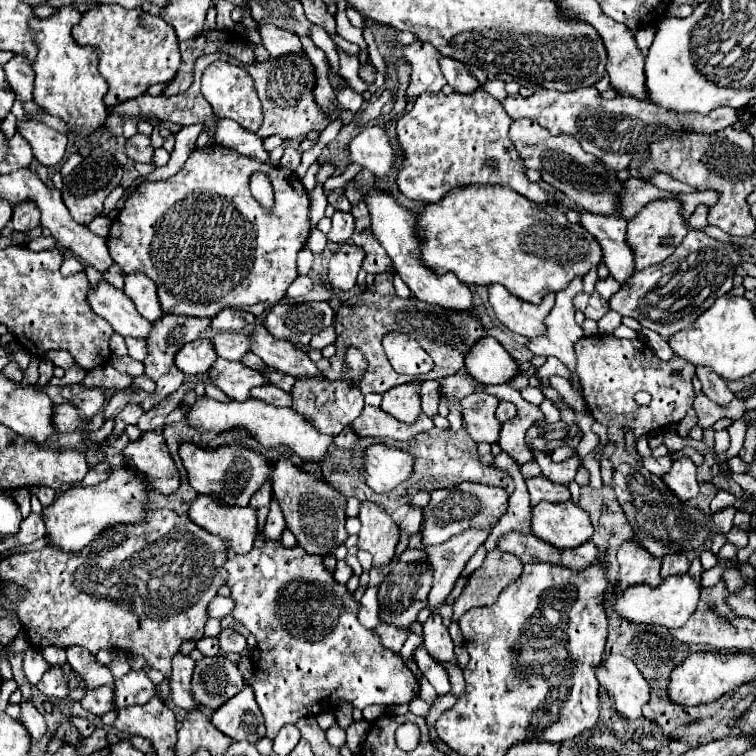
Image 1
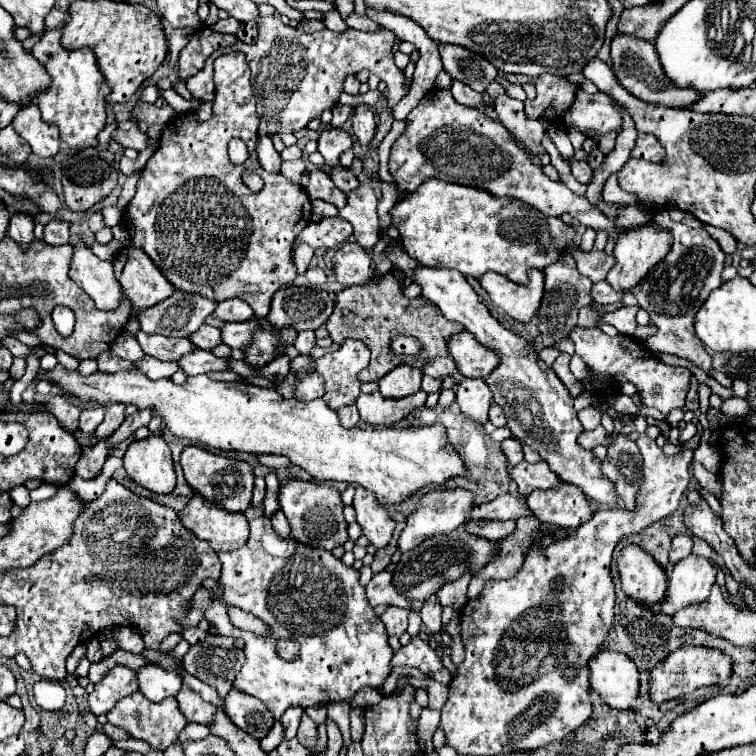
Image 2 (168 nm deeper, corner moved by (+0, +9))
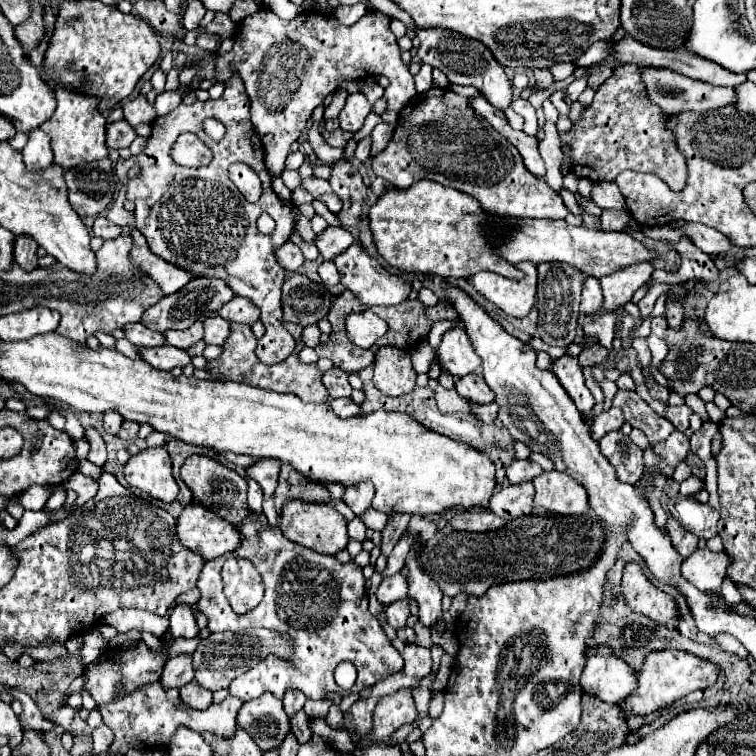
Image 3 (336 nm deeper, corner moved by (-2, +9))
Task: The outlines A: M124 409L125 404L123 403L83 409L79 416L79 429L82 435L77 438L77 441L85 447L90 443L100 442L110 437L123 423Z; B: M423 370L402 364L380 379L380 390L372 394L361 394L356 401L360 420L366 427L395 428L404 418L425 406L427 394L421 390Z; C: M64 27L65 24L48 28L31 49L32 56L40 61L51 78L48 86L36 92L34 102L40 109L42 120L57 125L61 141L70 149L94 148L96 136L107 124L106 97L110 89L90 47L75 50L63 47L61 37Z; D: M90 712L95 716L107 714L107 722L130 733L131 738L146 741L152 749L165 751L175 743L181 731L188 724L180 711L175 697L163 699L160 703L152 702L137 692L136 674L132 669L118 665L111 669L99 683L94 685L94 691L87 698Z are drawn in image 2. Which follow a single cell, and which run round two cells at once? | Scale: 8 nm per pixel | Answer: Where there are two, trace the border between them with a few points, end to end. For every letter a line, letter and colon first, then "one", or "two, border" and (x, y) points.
A: two, border (107, 406), (103, 419), (89, 437), (90, 442)
B: two, border (420, 390), (401, 398), (388, 398), (378, 391)
C: one
D: two, border (136, 692), (134, 691), (122, 698), (107, 714)

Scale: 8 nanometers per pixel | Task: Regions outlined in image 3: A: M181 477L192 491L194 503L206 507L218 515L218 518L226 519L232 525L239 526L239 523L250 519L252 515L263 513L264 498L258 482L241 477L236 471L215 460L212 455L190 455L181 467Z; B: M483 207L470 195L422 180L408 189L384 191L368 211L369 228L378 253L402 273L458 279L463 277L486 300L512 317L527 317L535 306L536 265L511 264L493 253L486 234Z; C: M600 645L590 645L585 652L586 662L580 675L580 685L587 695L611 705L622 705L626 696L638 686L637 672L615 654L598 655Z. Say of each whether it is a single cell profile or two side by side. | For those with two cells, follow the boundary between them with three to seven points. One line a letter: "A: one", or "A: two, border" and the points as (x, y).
A: two, border (247, 480), (246, 503), (252, 514)
B: two, border (518, 265), (522, 272), (518, 279), (508, 278), (489, 270), (480, 270), (468, 279)
C: one

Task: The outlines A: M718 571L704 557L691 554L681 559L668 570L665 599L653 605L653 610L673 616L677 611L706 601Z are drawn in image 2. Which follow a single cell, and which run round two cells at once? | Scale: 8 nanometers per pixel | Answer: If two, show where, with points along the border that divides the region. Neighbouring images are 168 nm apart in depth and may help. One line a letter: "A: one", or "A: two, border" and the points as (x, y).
A: one

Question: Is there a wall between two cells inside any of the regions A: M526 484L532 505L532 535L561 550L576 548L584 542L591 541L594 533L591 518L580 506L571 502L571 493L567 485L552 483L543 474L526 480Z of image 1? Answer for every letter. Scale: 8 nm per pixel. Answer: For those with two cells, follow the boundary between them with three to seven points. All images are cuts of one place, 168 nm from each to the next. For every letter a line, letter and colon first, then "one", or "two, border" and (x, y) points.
A: two, border (570, 500), (568, 499), (563, 502), (542, 500), (532, 506)

